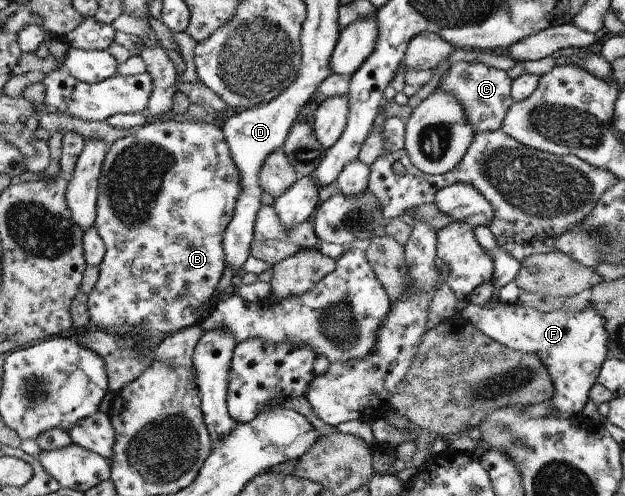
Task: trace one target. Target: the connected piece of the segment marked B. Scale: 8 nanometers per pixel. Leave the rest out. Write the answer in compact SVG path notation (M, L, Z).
M151 118L145 125L132 129L132 134L112 142L107 150L102 172L99 178L100 190L96 206L95 226L104 240L105 254L99 265L99 278L87 294L87 305L90 313L90 327L103 331L120 330L121 328L138 328L159 338L174 332L185 330L192 324L199 324L212 312L213 294L224 272L224 231L234 216L234 208L240 196L240 172L234 164L224 131L216 124L205 123L195 119L195 122L178 120L159 120Z

